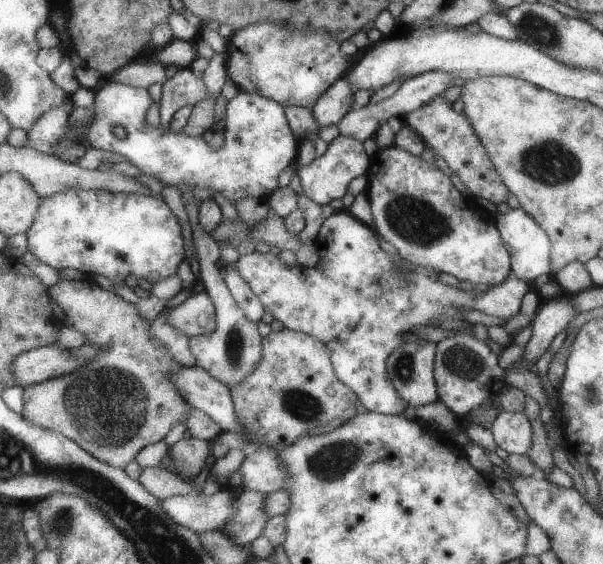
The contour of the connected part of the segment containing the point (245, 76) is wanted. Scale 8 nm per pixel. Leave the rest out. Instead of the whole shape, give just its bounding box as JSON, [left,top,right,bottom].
[225,22,355,108]

